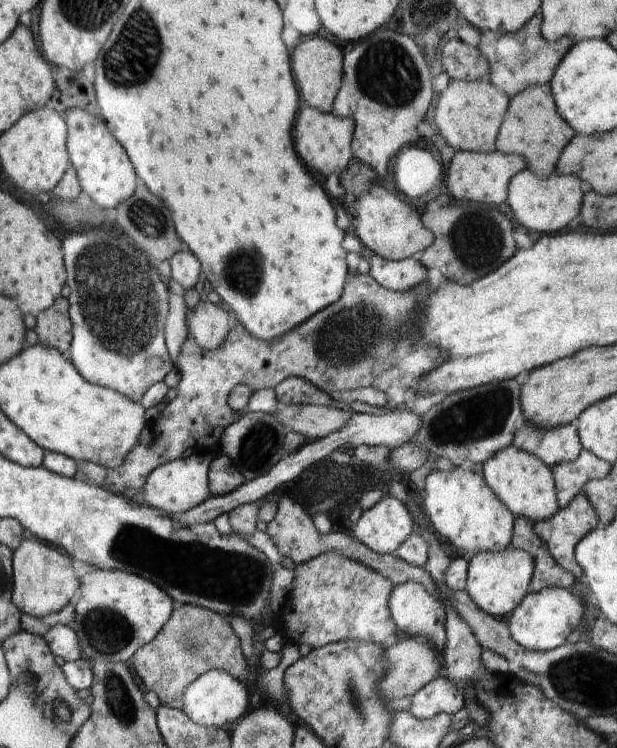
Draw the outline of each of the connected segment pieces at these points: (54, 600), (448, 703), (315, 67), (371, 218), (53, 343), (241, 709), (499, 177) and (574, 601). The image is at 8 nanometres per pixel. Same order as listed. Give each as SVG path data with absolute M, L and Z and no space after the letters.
M23 538L20 546L13 551L11 599L22 613L38 618L50 616L73 601L79 586L79 579L74 574L73 560L61 549L48 546L39 539Z
M434 678L422 690L413 694L410 700L410 712L419 719L431 719L437 714L458 712L466 702L464 692L458 690L448 678Z
M316 35L304 38L304 42L300 42L291 56L292 74L294 80L300 88L302 98L311 108L319 109L324 113L331 113L333 110L333 101L340 89L342 72L343 72L343 56L336 44L332 44L326 38L318 38Z
M372 186L368 194L360 196L358 204L356 234L361 244L367 246L373 255L390 261L402 261L418 256L433 244L434 234L422 224L421 210L416 210L396 192L386 190L384 186Z
M60 296L60 300L52 304L52 308L38 314L38 324L36 324L36 332L40 336L39 342L48 348L58 348L61 353L70 348L73 337L68 308L70 308L68 300Z
M212 669L196 678L186 692L182 694L183 712L192 720L202 726L220 728L225 724L238 722L247 713L248 702L251 695L251 688L236 678L232 678L224 670Z
M458 149L452 152L452 164L448 168L448 190L458 200L484 202L498 208L500 204L507 202L510 180L526 168L527 161L521 155L499 151L476 153Z
M543 588L538 592L529 592L512 612L507 625L512 638L522 648L532 651L546 652L554 650L566 643L570 632L580 628L580 616L584 605L580 594L566 588Z

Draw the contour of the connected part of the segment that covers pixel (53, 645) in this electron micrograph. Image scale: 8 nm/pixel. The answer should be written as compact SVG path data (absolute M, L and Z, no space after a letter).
M56 624L48 630L44 638L53 655L62 658L65 662L76 662L83 658L82 649L78 644L78 637L72 625Z

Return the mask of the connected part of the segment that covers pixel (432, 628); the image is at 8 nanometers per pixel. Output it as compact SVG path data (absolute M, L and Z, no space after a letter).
M404 582L404 584L398 584L392 589L388 606L398 631L406 632L410 638L420 637L428 640L442 654L446 638L446 610L444 610L444 605L440 598L434 598L432 594L428 594L426 588L422 584L418 584L418 582Z

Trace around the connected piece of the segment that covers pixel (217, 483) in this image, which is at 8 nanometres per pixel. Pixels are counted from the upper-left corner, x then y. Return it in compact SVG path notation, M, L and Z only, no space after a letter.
M219 453L219 455L210 462L210 472L208 472L208 488L212 496L224 496L234 492L236 488L245 483L245 478L230 456Z

